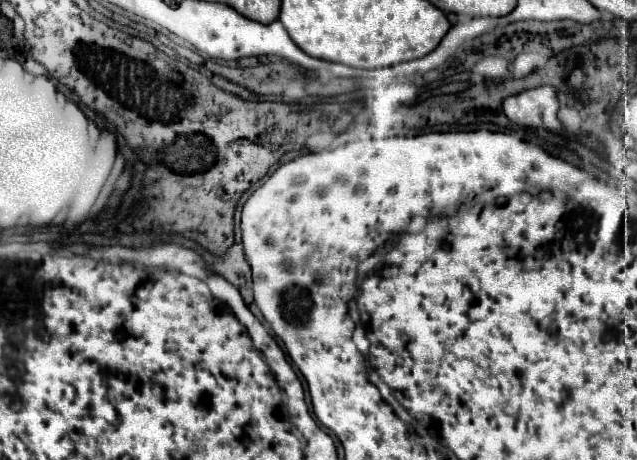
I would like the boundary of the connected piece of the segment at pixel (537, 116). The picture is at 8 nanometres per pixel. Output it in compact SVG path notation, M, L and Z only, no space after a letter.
M551 85L533 87L507 97L503 101L503 111L511 119L511 123L521 127L529 127L529 129L543 127L555 133L565 131L557 117L559 111L557 89Z

